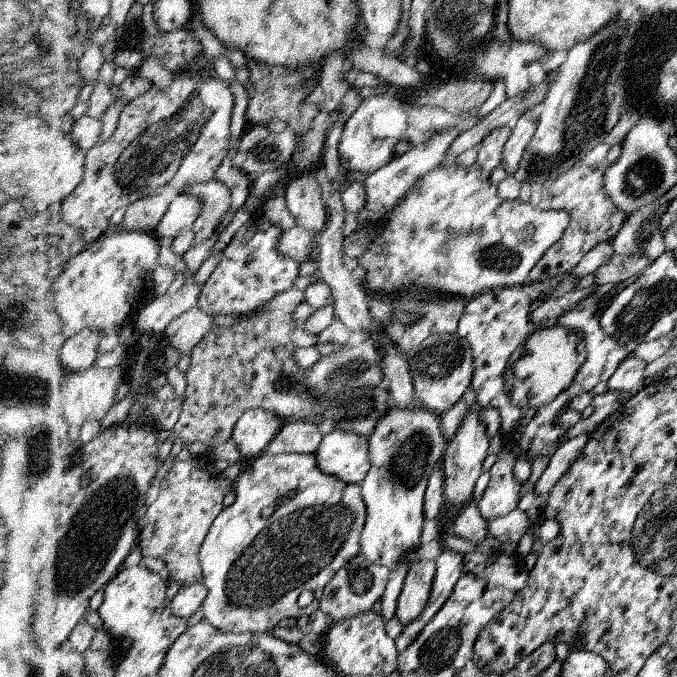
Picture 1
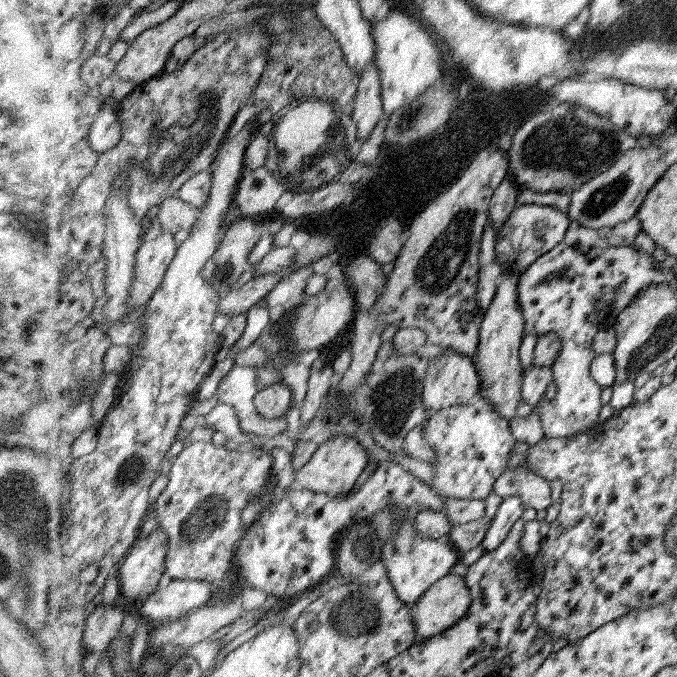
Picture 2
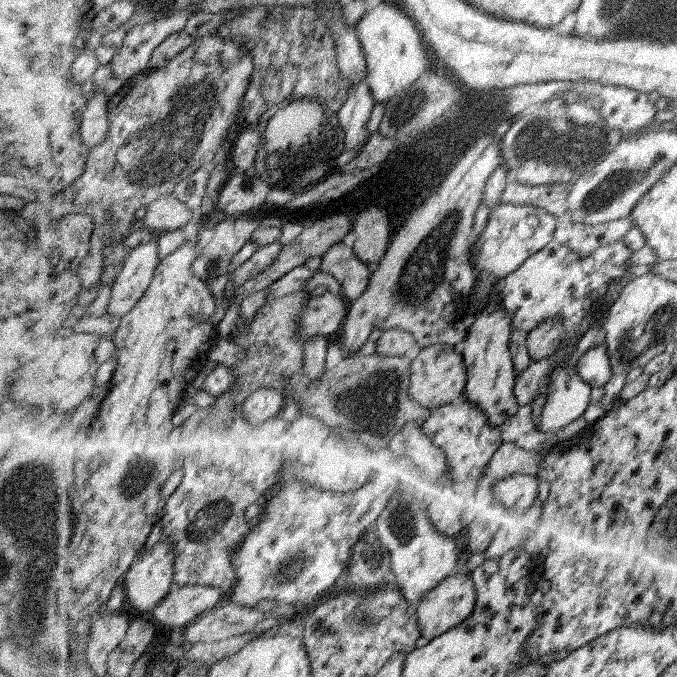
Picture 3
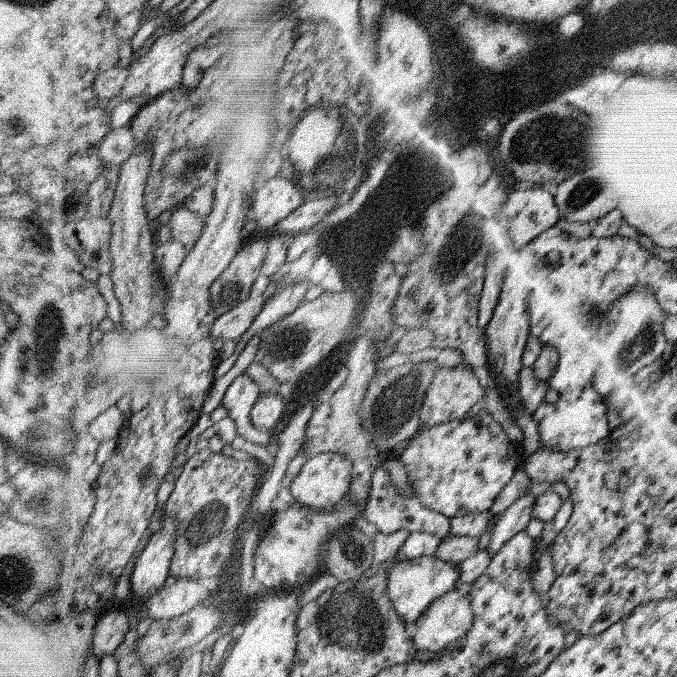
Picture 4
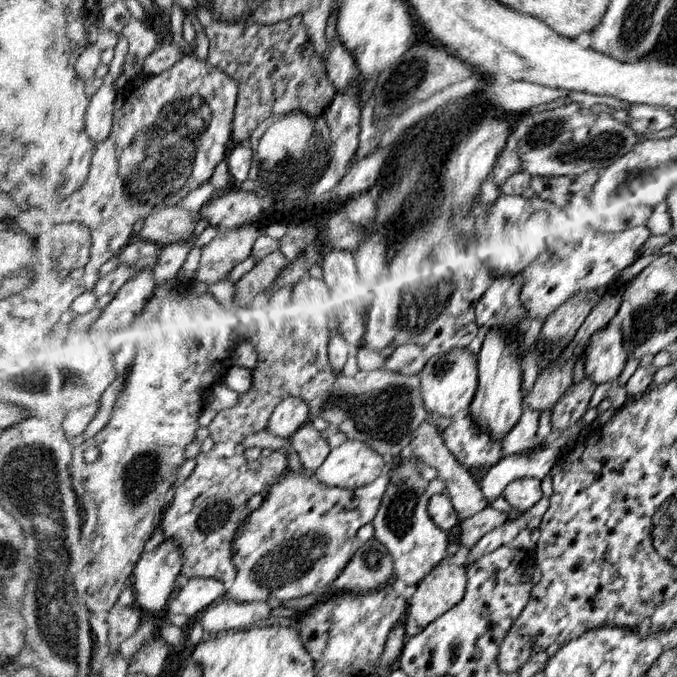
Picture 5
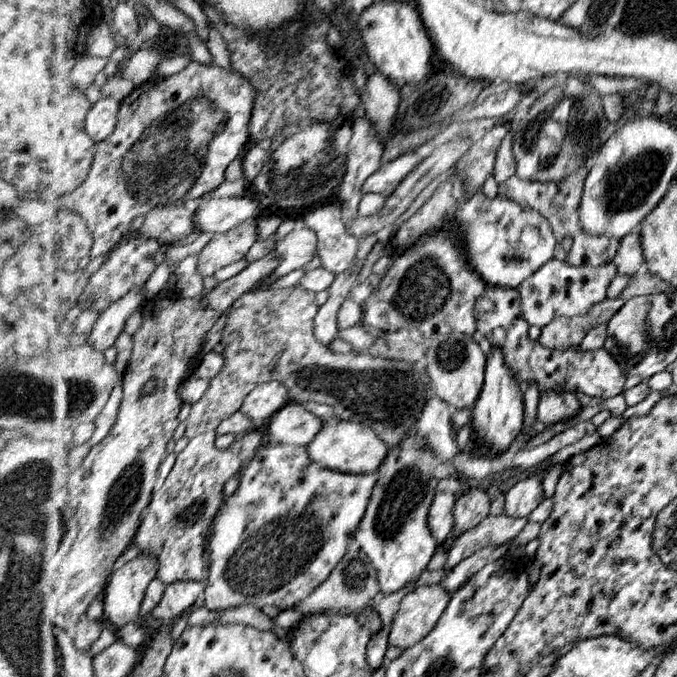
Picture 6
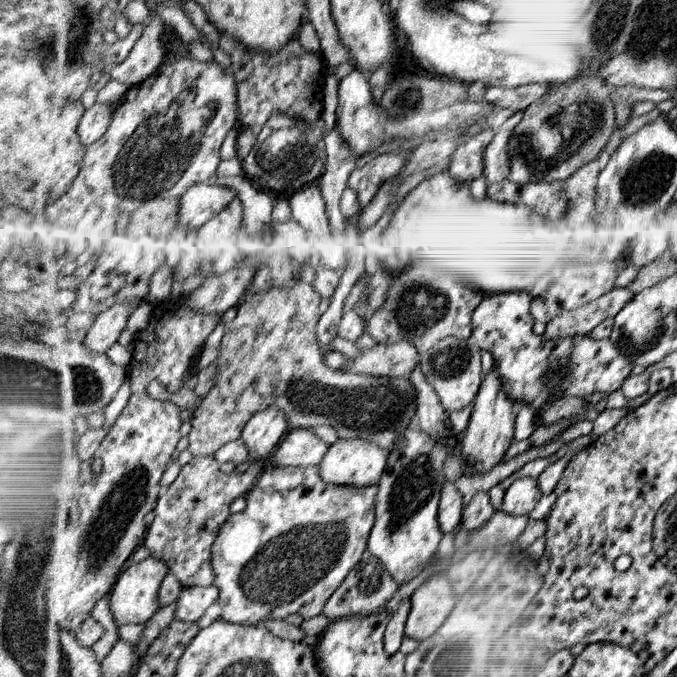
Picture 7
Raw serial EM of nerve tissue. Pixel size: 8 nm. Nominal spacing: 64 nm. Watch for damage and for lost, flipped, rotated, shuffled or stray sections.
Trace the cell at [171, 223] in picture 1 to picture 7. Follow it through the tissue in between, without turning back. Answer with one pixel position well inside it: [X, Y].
[204, 203]

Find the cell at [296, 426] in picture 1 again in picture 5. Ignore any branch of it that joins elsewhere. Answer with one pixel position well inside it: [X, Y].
[312, 446]

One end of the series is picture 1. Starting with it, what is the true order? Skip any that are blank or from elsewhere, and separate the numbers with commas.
1, 7, 6, 5, 3, 2, 4

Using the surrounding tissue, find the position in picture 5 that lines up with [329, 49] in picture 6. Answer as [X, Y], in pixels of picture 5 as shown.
[298, 40]

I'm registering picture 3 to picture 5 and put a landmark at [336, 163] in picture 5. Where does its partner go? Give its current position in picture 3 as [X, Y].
[342, 160]

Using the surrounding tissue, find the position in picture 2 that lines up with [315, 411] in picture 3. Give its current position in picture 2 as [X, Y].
[324, 412]

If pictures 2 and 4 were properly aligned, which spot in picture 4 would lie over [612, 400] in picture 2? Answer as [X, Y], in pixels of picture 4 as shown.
[618, 410]

